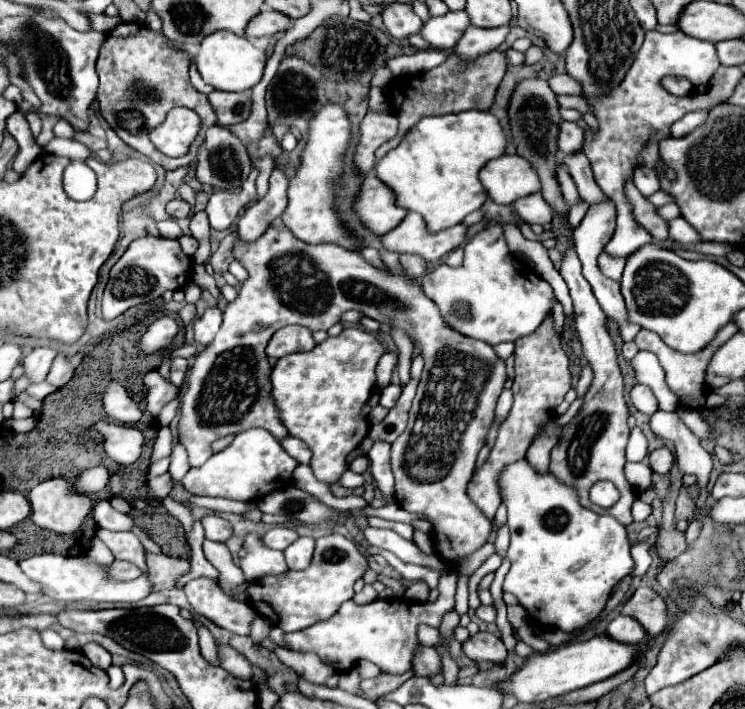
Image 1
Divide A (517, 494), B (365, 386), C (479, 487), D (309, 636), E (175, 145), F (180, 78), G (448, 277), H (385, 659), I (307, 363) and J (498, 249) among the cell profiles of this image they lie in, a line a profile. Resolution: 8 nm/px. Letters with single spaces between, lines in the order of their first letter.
A
B I
C
D H
E
F
G J

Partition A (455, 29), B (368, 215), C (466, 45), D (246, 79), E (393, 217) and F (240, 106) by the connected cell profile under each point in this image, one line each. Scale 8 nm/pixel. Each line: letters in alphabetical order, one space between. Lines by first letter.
A
B E
C
D
F

